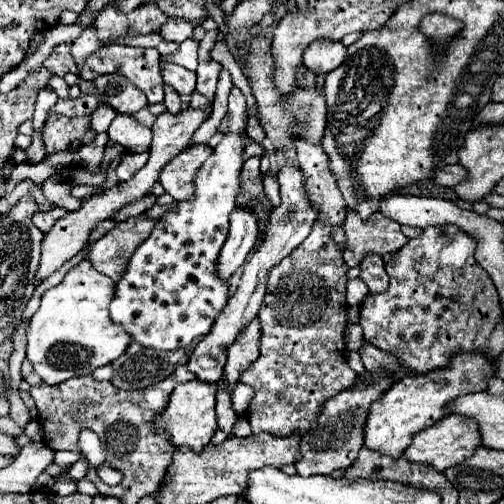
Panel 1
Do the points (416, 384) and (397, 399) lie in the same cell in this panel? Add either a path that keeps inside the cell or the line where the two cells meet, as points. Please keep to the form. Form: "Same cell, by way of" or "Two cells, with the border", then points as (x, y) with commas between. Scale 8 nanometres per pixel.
Same cell, by way of (405, 393)

